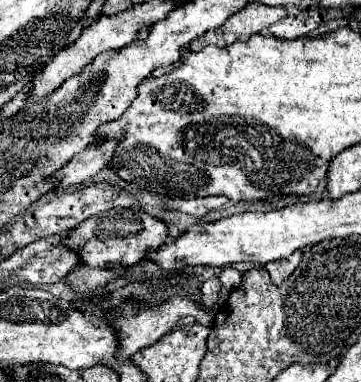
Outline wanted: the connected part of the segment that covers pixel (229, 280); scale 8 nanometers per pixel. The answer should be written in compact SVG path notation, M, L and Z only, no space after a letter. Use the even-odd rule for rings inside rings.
M224 268L224 272L220 274L220 282L222 282L220 296L222 296L222 300L226 300L228 294L230 294L230 290L236 288L238 282L242 282L242 274L240 274L238 270L234 270L234 268ZM228 288L230 288L230 290L228 290Z

